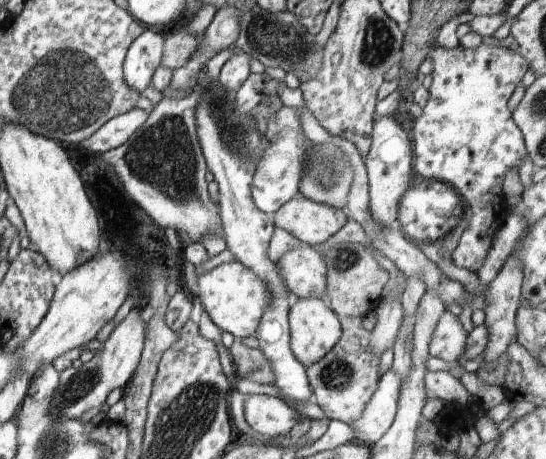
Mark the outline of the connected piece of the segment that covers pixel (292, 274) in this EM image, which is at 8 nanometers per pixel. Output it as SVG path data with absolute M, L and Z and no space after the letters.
M303 244L283 255L277 264L288 289L297 297L327 301L328 267L319 252Z

